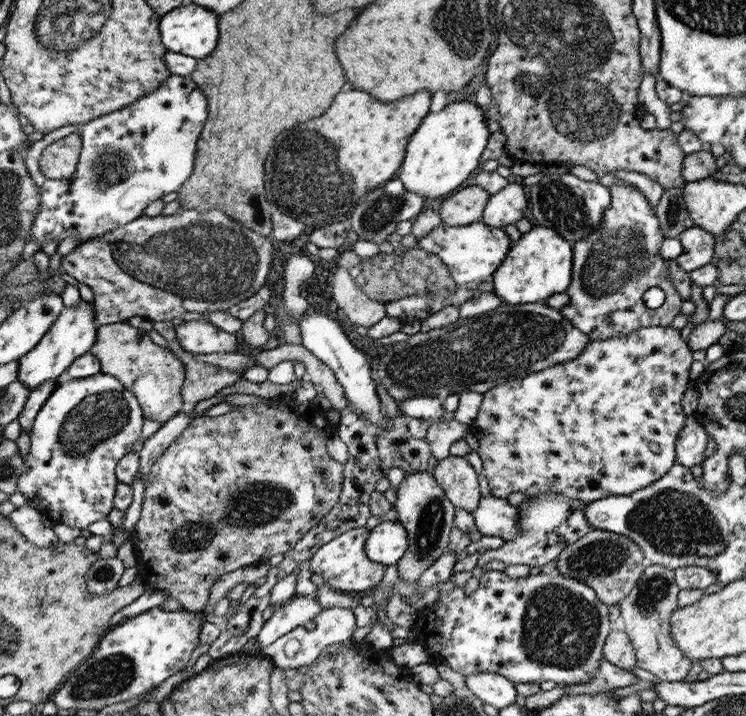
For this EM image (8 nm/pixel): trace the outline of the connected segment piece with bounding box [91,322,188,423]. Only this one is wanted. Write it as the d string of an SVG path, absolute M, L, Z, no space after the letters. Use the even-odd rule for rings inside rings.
M128 322L98 325L96 343L91 353L100 361L101 373L116 377L135 394L146 420L164 423L181 412L181 390L186 384L188 367L170 348L155 344L150 339L149 331L132 327Z

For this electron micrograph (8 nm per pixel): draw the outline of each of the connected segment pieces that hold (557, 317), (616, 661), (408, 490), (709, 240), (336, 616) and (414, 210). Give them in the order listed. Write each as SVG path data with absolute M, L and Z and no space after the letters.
M544 303L502 304L490 312L468 318L459 317L456 322L443 328L419 331L404 342L391 343L386 346L388 350L384 350L384 354L378 358L378 364L372 368L372 379L382 384L396 402L424 396L435 397L443 402L449 395L460 396L468 390L484 395L504 382L517 377L525 378L578 357L588 339L589 336L572 321L568 321L562 312Z
M610 630L603 647L603 655L613 665L619 666L624 670L638 668L634 644L630 641L630 637L625 633L625 630Z
M428 471L405 473L404 479L396 489L398 500L394 508L398 511L398 522L408 531L408 548L398 560L397 569L400 581L416 581L428 570L449 545L450 531L455 526L457 508L446 497L444 489L438 484L435 476Z
M693 225L679 234L678 238L683 250L676 261L682 270L692 272L711 262L716 246L716 238L711 232Z
M333 606L322 609L322 612L314 619L310 619L310 622L291 630L274 641L273 644L261 648L260 652L270 657L275 666L282 669L298 669L300 666L311 665L327 647L342 644L351 639L354 630L356 630L356 617L354 617L352 608Z
M398 178L390 179L380 187L366 193L359 201L347 225L354 230L359 239L364 238L366 241L382 243L389 234L397 229L397 224L402 221L412 221L426 209L426 197L420 193L414 193L406 187Z

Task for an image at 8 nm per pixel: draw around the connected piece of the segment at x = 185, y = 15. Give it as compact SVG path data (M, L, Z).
M190 2L162 17L160 30L164 48L197 60L211 56L219 44L219 16Z

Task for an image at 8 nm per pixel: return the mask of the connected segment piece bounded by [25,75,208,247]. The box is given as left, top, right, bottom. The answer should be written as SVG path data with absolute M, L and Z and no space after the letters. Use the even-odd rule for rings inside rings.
M170 75L170 78L166 79L160 88L140 97L128 107L86 123L58 128L33 142L30 150L25 154L27 171L35 181L36 188L40 190L40 212L32 221L32 242L40 244L41 247L46 242L61 241L66 238L78 238L80 243L90 242L142 216L144 208L150 202L156 202L162 196L176 192L190 178L192 170L195 170L200 132L203 132L207 119L207 96L192 76ZM76 132L80 133L82 148L74 174L60 180L44 178L39 170L39 158L46 146Z

